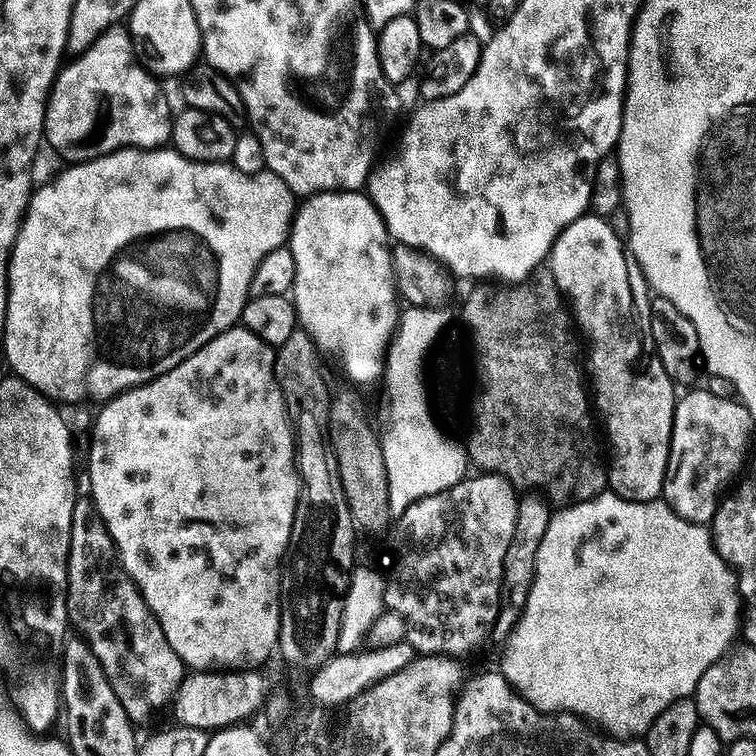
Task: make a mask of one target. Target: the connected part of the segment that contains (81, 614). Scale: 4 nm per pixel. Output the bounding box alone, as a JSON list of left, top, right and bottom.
[66,498,186,726]

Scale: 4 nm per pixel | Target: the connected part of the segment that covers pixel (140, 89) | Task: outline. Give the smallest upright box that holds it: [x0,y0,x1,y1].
[44,26,172,162]

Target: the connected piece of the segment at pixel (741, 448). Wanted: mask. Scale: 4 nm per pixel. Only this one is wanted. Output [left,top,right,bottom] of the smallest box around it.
[662,390,754,526]

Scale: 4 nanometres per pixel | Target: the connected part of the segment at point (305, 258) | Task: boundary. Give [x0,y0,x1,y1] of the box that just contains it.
[286,191,402,385]

